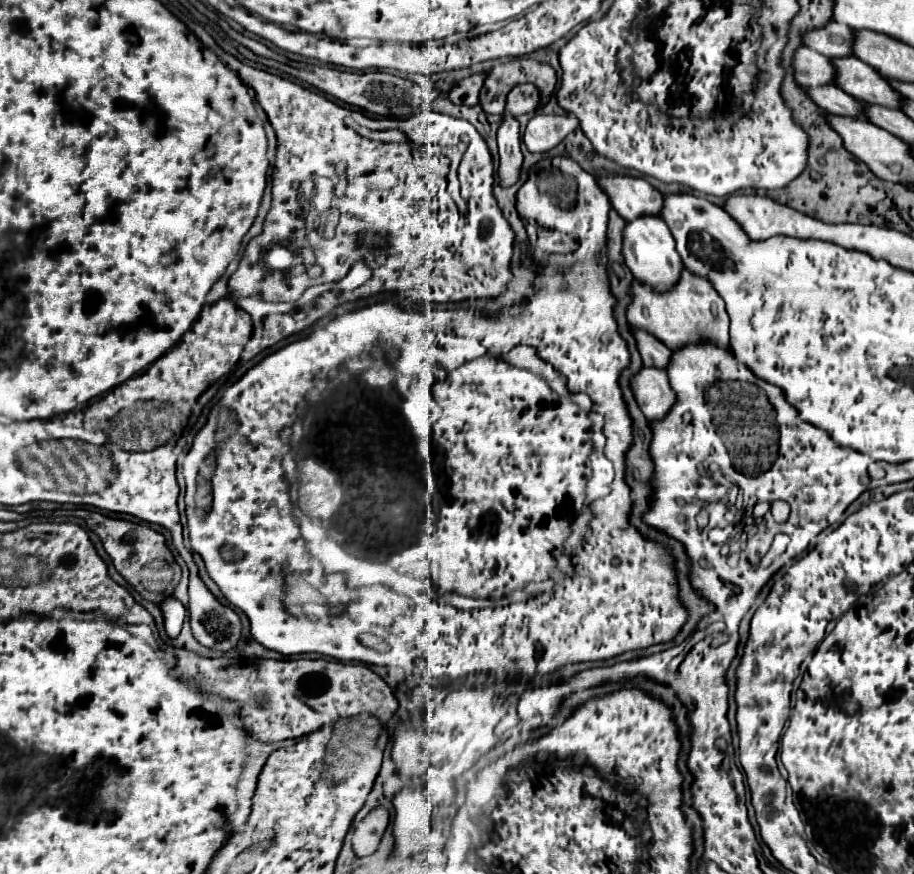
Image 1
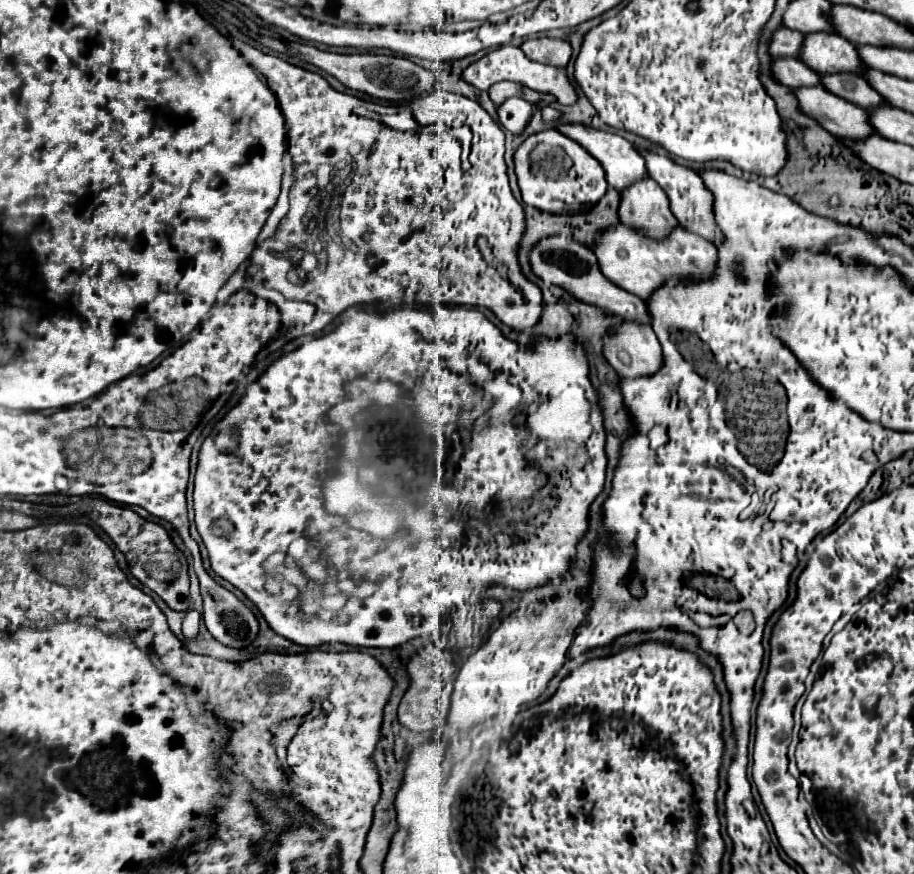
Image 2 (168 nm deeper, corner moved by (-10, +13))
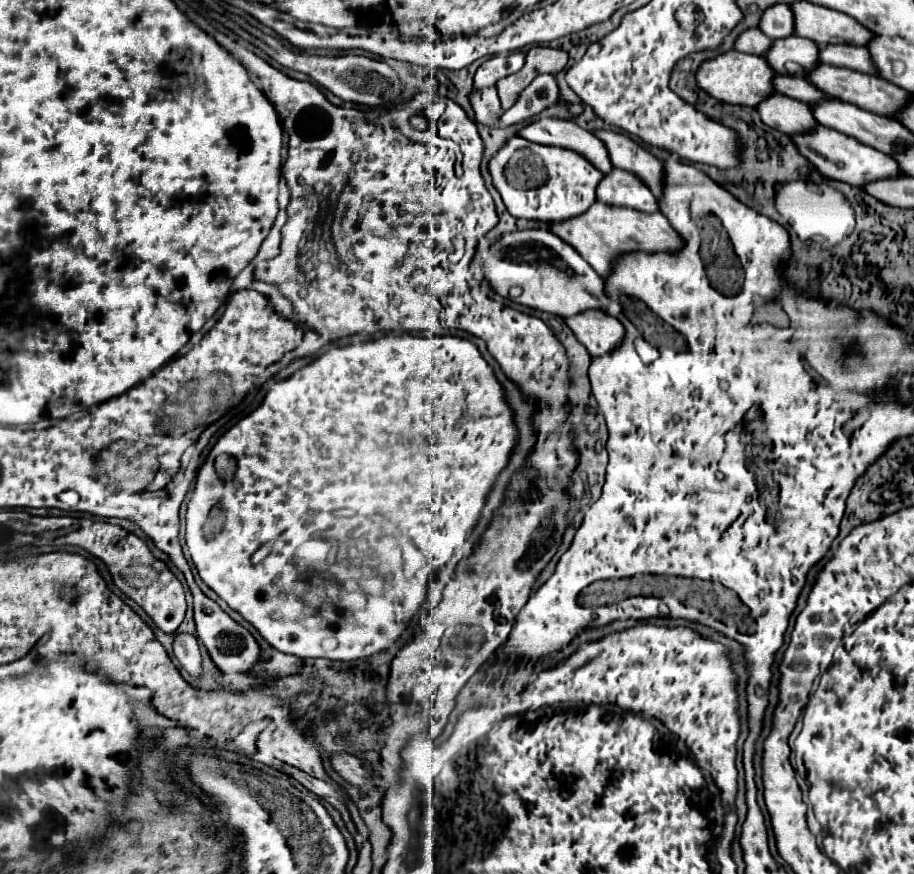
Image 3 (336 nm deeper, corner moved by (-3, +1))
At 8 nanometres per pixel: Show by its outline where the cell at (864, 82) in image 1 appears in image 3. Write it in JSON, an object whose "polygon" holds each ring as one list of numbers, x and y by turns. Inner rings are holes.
{"polygon":[[793,36,793,38,773,40,773,46,769,46,769,54,765,56,765,60,769,62,769,66,773,66,775,74,787,74,785,62,795,62,809,72,817,64,817,56,819,48,815,42]]}

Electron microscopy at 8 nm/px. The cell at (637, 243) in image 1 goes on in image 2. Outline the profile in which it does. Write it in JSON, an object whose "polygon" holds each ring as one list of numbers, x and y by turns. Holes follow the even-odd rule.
{"polygon":[[652,178,636,182,622,192,620,222,644,238,664,240,676,230,676,216,670,212,668,196]]}

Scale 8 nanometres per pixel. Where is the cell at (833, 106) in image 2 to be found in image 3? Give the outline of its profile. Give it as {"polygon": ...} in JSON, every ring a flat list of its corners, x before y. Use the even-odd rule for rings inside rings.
{"polygon":[[771,94,765,102,759,102,757,114,763,124,785,134,809,132,817,124,805,102,797,102,795,98,783,94]]}

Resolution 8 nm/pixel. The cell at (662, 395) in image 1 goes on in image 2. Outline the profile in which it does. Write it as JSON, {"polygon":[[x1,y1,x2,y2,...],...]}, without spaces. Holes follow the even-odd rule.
{"polygon":[[622,322,618,330,610,330,610,340,604,344,604,356,612,368,626,378,642,378,656,374,664,364,662,346,652,326]]}

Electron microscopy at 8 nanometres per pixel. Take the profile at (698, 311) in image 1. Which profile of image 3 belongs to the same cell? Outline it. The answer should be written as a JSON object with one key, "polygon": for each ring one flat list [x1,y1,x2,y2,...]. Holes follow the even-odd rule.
{"polygon":[[595,200,593,208,585,210,585,214,577,214,569,220,551,222,549,230,563,238,569,246,573,246,585,262,591,264,591,268,605,278,617,256,633,250,645,250,645,252,675,252,683,246,683,240,679,234,669,226,667,218,663,214,641,214,639,210,629,208,617,208,617,206,605,206,603,202]]}

